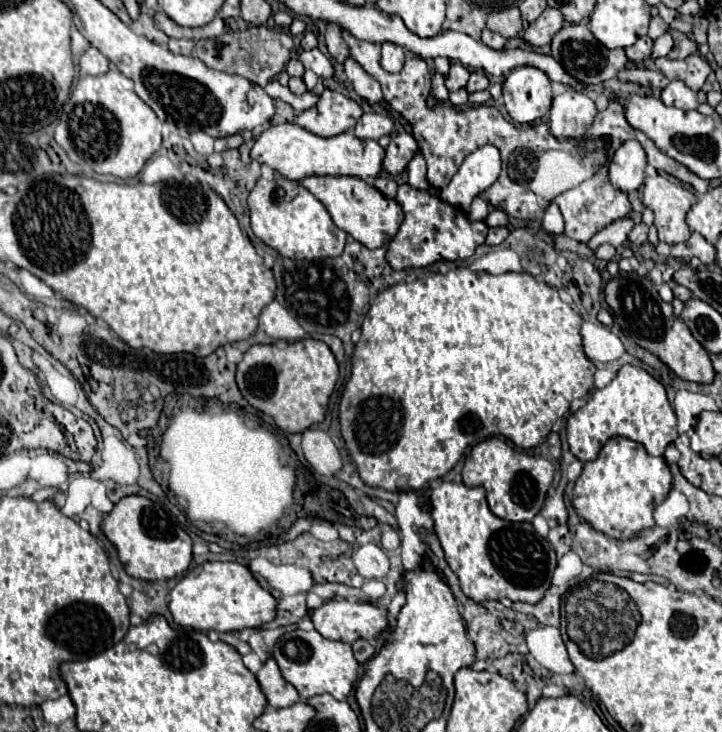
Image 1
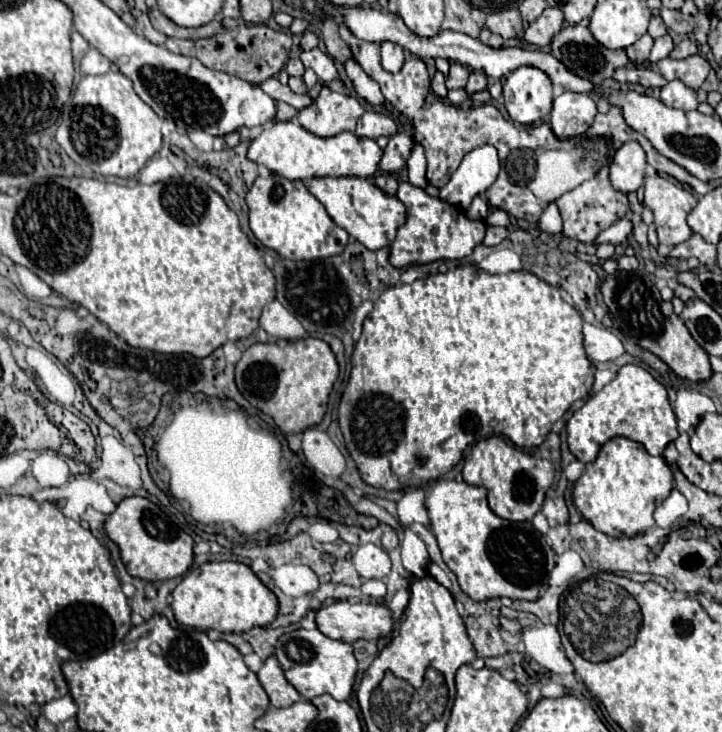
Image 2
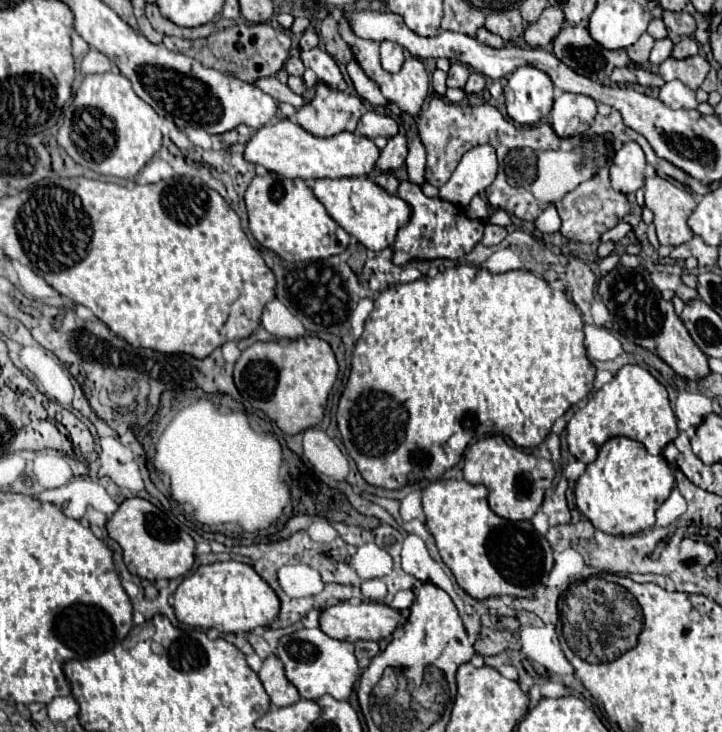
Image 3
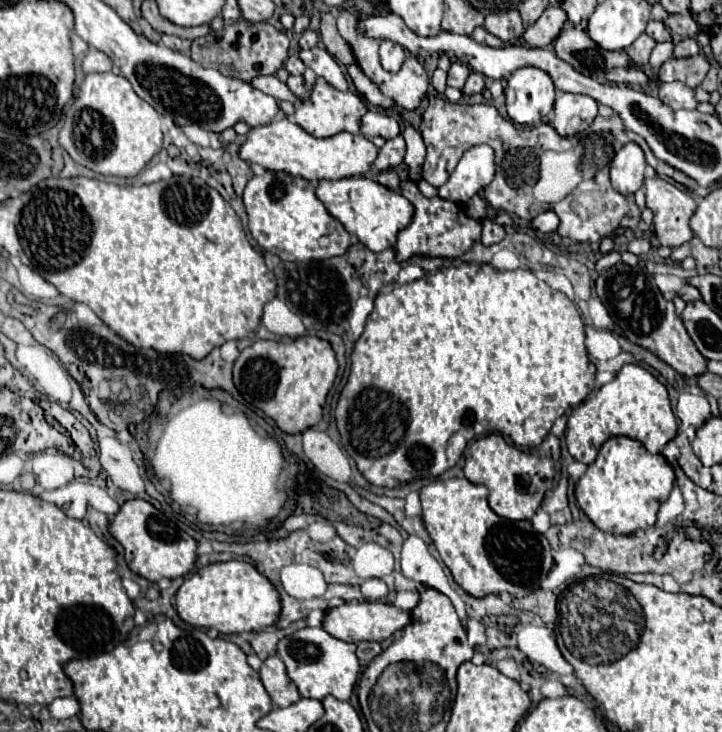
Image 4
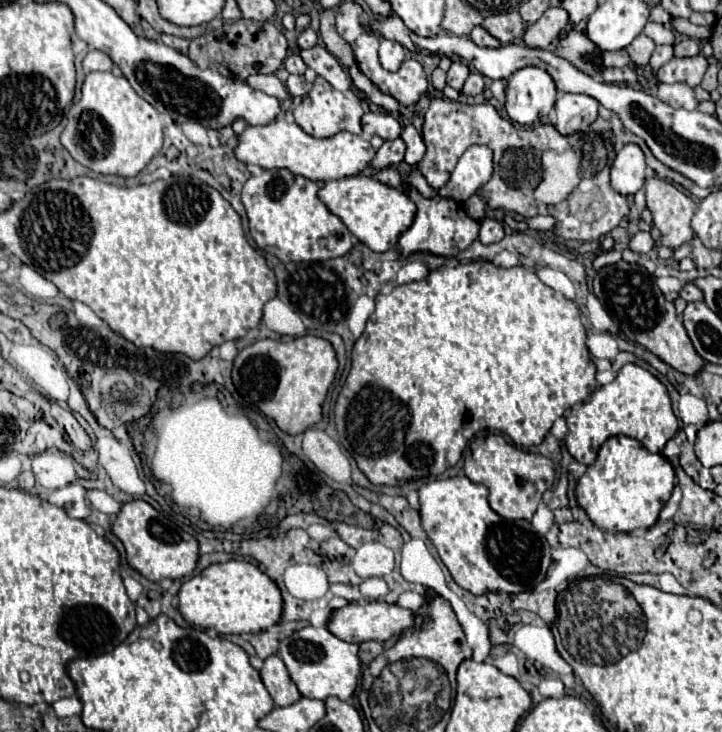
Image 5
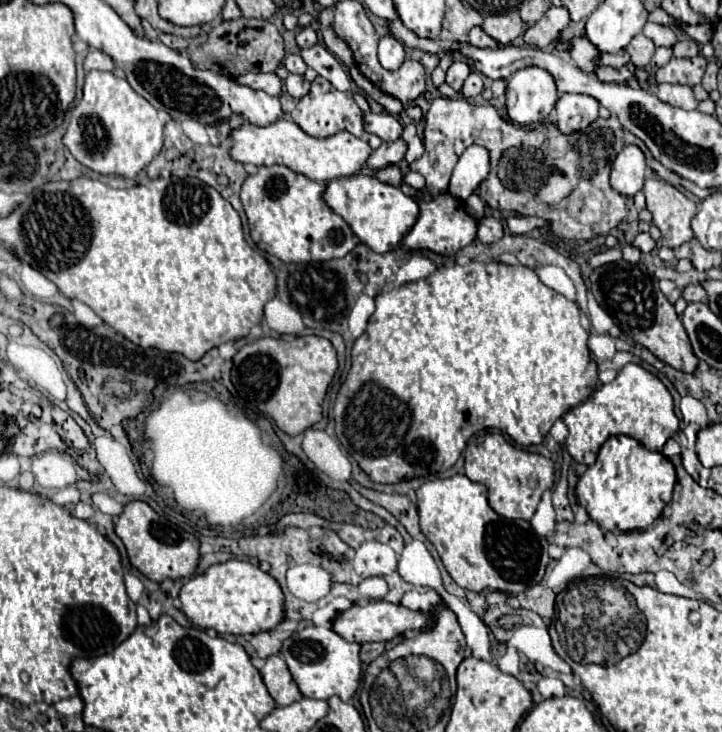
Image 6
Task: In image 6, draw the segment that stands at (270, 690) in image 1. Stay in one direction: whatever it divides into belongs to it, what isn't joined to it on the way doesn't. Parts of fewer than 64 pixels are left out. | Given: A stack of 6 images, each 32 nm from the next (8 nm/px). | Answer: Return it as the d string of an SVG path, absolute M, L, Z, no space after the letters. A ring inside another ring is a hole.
M270 656L260 674L264 678L270 696L276 700L278 706L288 706L302 698L302 692L298 690L282 656Z

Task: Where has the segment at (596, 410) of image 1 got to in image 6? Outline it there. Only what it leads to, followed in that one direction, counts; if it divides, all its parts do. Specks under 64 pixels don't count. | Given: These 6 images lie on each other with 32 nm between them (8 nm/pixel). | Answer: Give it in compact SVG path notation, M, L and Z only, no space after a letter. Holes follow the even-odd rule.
M626 364L610 384L600 386L588 400L584 400L576 408L568 410L564 414L564 422L566 422L566 426L570 430L570 434L566 438L566 450L570 452L570 456L574 458L576 464L584 464L584 466L592 466L594 464L600 446L610 436L626 434L626 436L632 436L638 442L642 442L648 450L662 450L666 440L672 438L678 432L678 424L680 424L678 416L674 414L674 402L672 402L672 396L668 392L668 388L658 380L658 376L654 376L652 372L644 370L638 364Z

